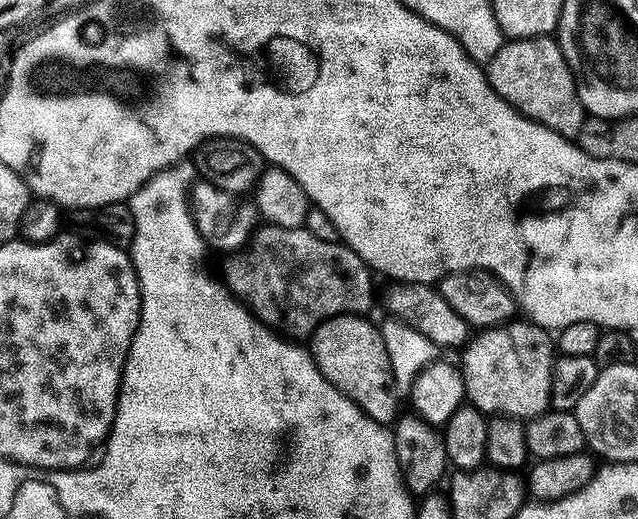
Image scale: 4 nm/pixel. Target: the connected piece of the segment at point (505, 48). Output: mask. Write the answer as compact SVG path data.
M552 35L506 39L495 54L495 58L489 60L487 75L490 86L521 115L533 120L536 124L547 126L555 134L566 138L575 138L579 134L587 113L577 93L577 80L569 69L561 45Z

